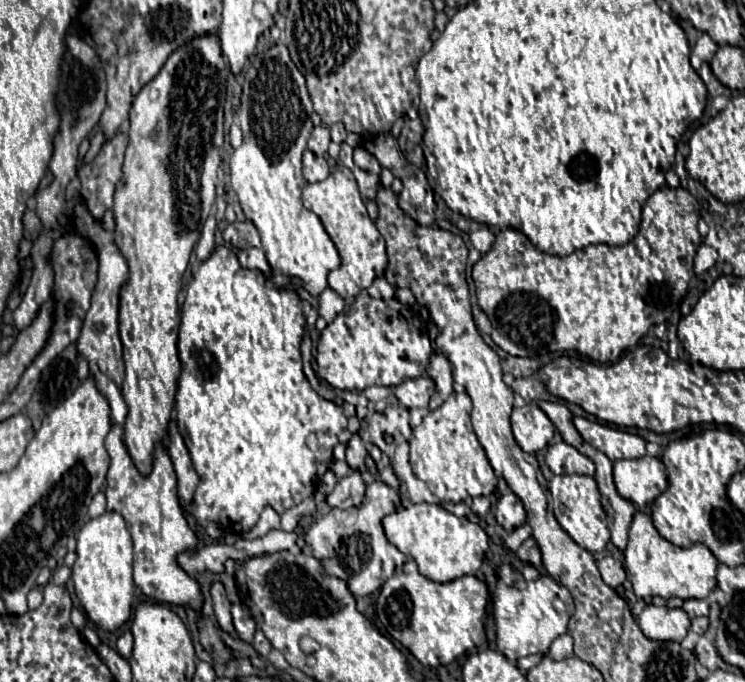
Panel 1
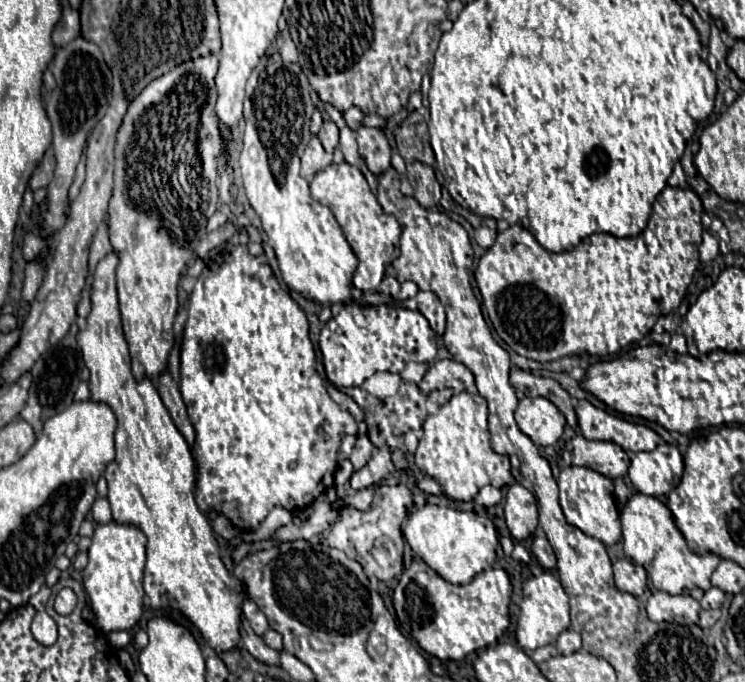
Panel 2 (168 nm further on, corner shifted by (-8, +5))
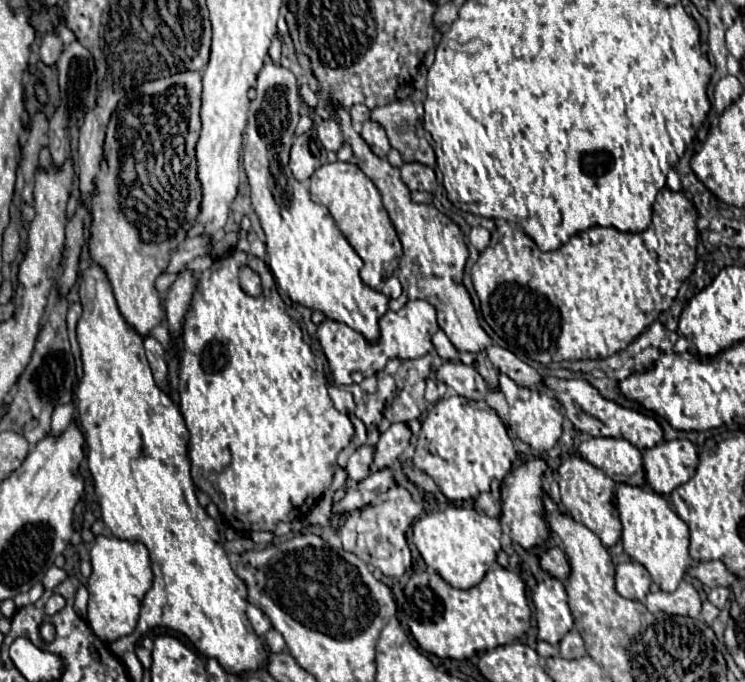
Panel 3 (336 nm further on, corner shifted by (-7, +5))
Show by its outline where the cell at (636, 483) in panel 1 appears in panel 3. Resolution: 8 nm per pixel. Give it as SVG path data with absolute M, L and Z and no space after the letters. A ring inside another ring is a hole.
M673 439L643 451L645 485L659 495L669 495L675 487L693 477L697 449L687 439Z

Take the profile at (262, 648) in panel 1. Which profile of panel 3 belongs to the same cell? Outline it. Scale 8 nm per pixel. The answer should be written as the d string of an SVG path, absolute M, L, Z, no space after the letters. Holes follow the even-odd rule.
M271 629L271 631L265 635L265 643L267 643L269 651L275 651L275 653L279 653L279 651L285 649L285 639L283 639L283 635L281 635L277 629Z

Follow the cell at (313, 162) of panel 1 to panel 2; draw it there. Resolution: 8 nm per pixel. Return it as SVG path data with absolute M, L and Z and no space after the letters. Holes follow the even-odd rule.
M312 135L310 143L306 145L306 151L302 155L302 177L312 179L320 169L328 167L332 163L332 153L326 153L322 143L318 141L316 135Z

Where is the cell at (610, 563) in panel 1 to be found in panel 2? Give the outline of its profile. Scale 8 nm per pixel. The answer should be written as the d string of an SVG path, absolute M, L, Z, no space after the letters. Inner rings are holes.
M618 559L614 563L614 583L620 591L638 597L648 589L648 575L644 567L638 567L628 559Z

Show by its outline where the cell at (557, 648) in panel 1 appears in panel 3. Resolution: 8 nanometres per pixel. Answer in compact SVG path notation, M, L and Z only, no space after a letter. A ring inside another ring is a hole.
M569 631L563 639L561 639L561 657L565 659L577 659L585 655L585 647L583 647L583 639L577 631Z

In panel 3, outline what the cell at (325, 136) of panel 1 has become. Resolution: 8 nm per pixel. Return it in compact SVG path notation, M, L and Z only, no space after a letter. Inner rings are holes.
M329 119L329 121L323 121L319 127L317 127L317 133L319 133L319 139L323 143L323 147L327 151L339 151L339 147L343 145L343 135L341 135L341 127L335 119Z

